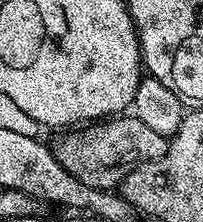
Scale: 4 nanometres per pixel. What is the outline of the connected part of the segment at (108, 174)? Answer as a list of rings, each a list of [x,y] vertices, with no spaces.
[[[131,113],[85,126],[83,129],[68,129],[50,146],[58,165],[70,173],[70,177],[78,177],[84,187],[93,187],[103,191],[119,188],[120,183],[138,165],[158,161],[168,148],[169,136],[154,133],[143,121],[138,121]]]

